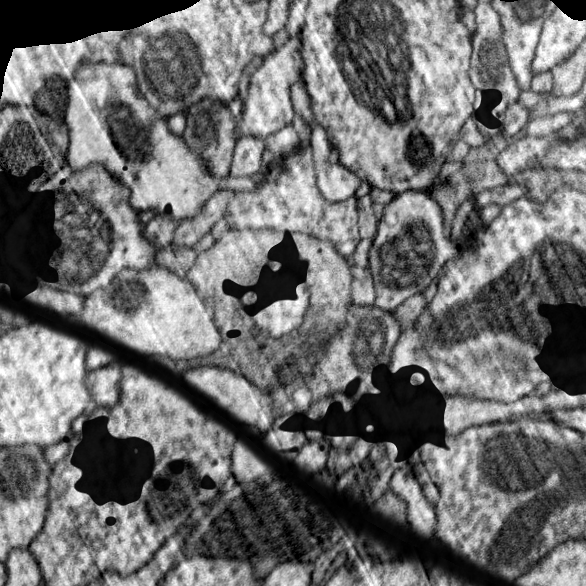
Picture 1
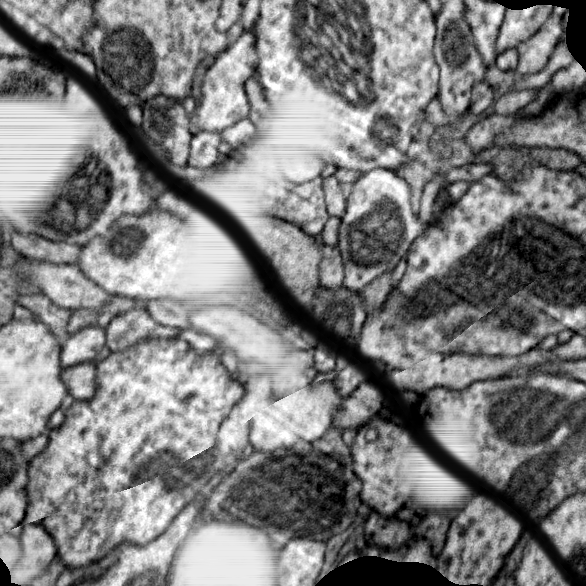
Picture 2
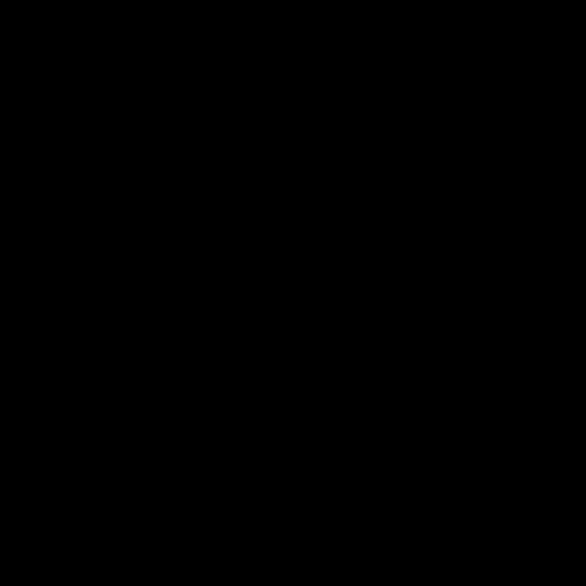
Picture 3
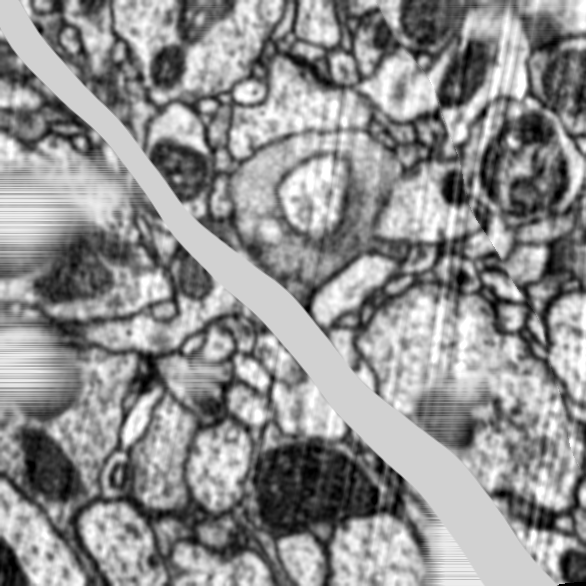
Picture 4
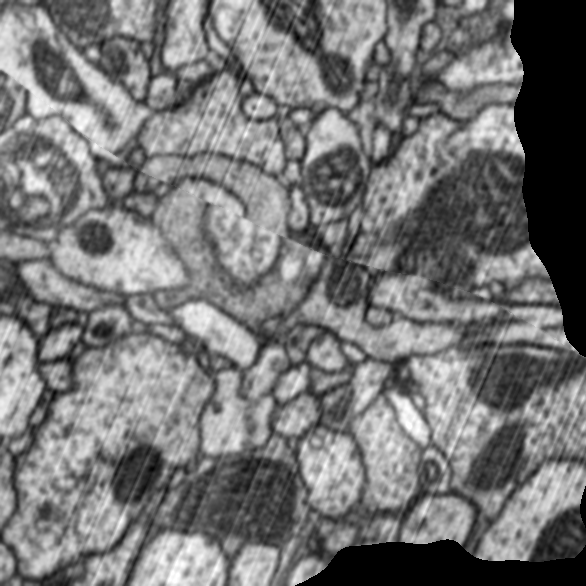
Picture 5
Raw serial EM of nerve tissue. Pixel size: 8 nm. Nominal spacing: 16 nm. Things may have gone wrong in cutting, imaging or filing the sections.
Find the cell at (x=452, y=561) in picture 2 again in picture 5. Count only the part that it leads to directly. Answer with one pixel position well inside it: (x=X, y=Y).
(x=436, y=529)

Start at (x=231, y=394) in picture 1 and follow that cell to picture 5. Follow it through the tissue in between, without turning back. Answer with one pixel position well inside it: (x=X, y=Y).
(x=220, y=334)

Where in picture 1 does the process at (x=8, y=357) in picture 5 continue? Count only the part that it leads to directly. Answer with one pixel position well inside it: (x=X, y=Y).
(x=30, y=386)

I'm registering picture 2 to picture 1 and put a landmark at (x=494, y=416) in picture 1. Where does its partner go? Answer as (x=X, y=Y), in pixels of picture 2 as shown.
(x=500, y=370)

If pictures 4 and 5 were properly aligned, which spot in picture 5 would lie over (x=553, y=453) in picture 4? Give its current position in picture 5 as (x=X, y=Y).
(x=37, y=519)

